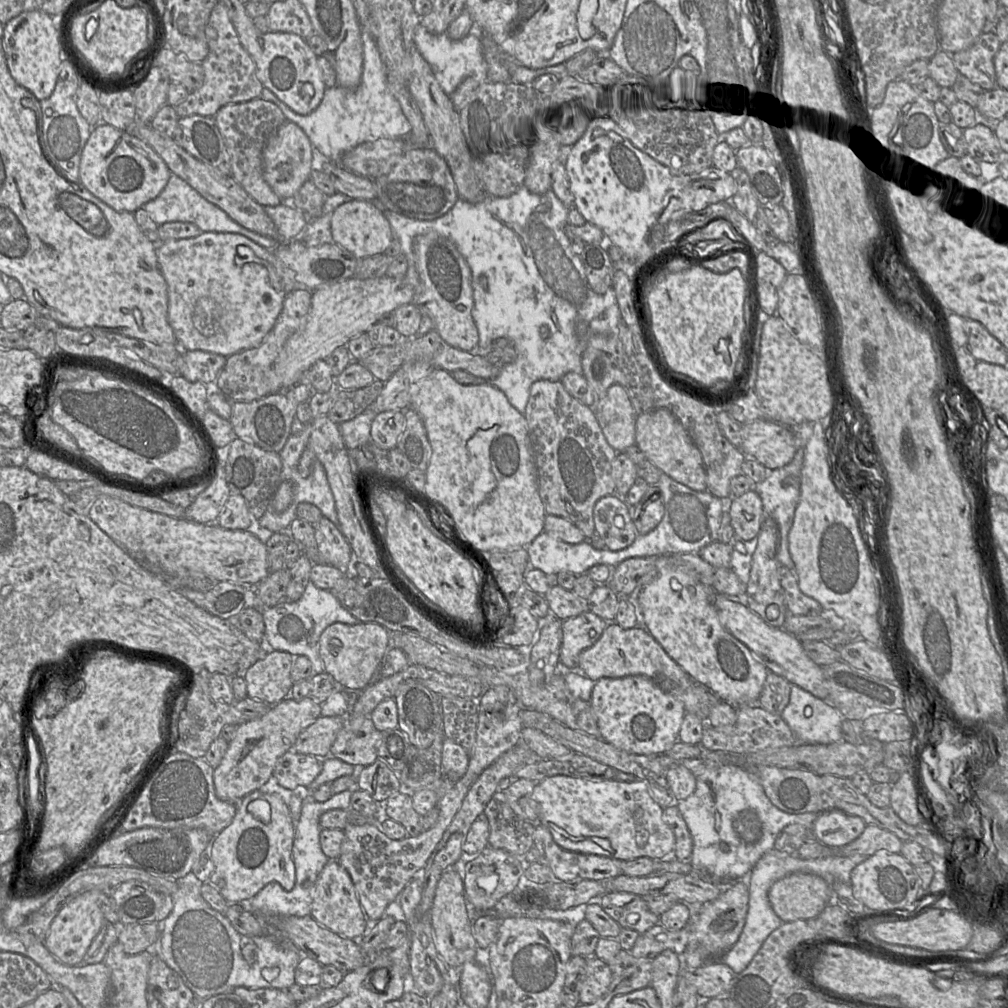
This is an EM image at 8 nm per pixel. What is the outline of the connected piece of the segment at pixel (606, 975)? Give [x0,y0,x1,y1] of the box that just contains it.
[580,957,613,1004]

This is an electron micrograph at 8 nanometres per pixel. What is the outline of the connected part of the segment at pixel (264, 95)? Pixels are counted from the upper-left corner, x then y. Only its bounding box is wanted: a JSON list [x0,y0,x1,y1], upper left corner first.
[260,27,411,162]

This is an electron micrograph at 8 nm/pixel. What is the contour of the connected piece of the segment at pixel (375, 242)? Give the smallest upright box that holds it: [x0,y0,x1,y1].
[331,199,393,259]

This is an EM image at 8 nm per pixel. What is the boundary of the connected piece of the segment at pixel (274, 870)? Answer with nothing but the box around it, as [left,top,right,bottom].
[205,790,296,904]

